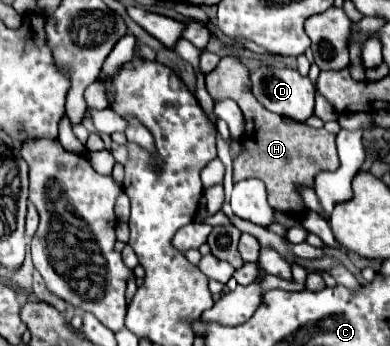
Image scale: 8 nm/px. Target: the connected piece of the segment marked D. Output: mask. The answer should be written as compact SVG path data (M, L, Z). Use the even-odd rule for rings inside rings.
M259 66L257 70L251 70L251 90L255 98L271 112L291 116L299 122L307 120L313 114L313 102L315 102L315 86L307 76L301 76L293 68L277 68L277 66Z

